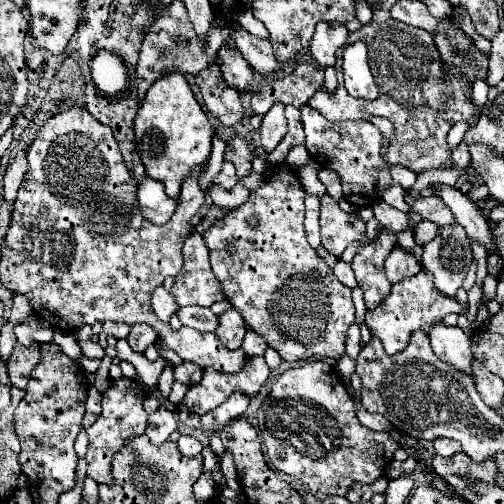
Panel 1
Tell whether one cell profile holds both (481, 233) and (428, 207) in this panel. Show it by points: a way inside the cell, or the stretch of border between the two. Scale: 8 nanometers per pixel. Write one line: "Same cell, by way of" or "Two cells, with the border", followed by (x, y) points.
Two cells, with the border (435, 195), (439, 196), (439, 199), (444, 200), (446, 206), (450, 208), (450, 210), (454, 213), (457, 223)

